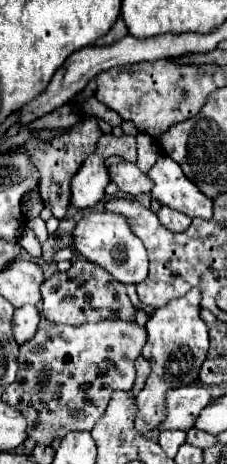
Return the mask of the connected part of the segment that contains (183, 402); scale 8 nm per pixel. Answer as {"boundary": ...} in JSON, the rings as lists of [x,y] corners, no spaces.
{"boundary":[[[187,384],[181,388],[173,388],[165,396],[167,418],[155,428],[155,432],[163,430],[183,430],[195,426],[199,412],[211,402],[211,392],[201,384]]]}

